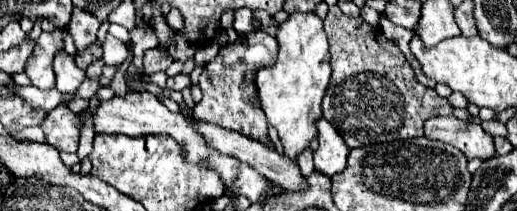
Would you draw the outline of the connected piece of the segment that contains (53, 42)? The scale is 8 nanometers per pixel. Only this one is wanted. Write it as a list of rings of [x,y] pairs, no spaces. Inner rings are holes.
[[[59,29],[53,33],[41,33],[37,39],[33,55],[27,59],[25,73],[31,79],[31,85],[37,89],[53,89],[55,73],[53,73],[53,55],[63,47],[63,35]]]

